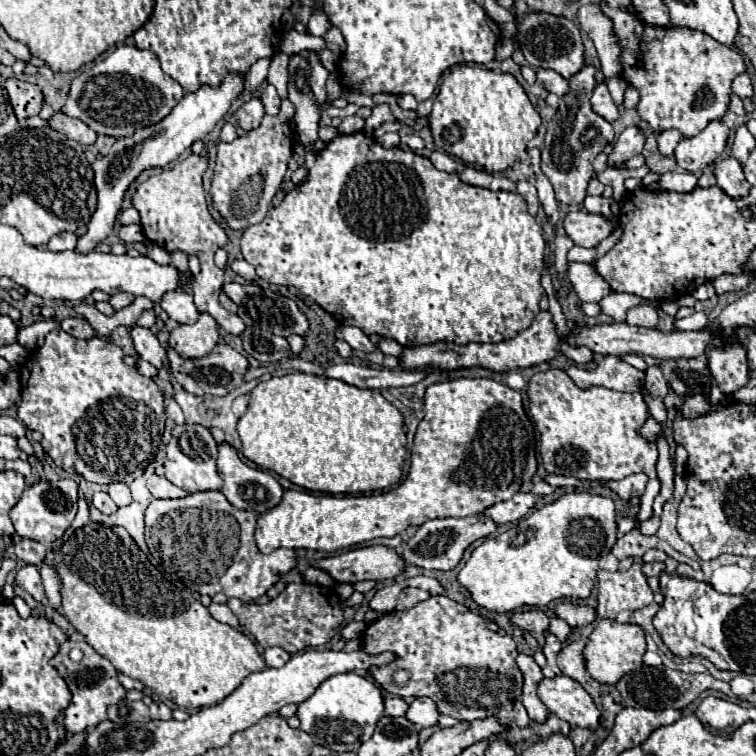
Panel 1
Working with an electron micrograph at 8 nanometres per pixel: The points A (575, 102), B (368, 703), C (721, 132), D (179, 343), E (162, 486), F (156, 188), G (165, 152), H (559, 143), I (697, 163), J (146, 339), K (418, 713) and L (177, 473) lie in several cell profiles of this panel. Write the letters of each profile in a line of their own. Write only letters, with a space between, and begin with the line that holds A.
A H
B
C I
D
E
F
G
J
K
L

